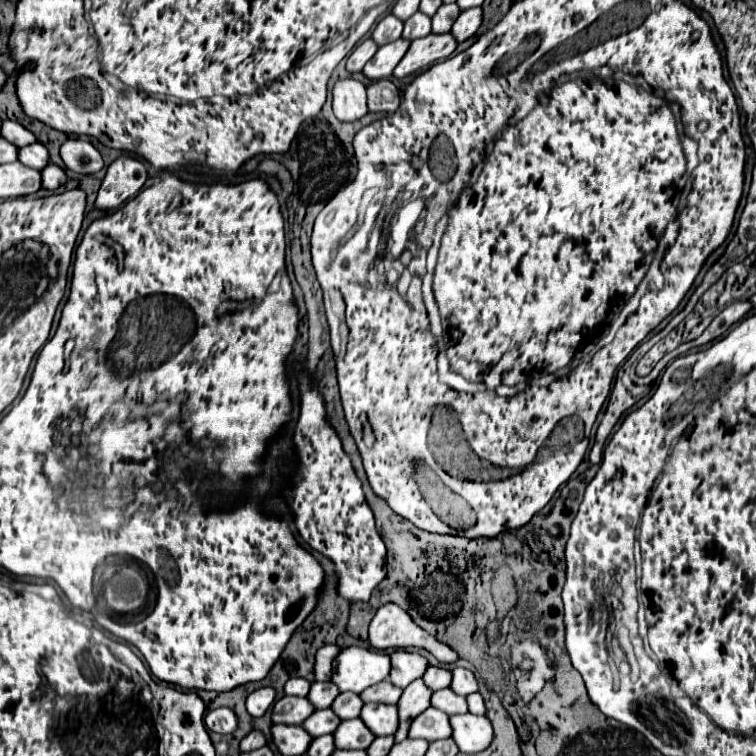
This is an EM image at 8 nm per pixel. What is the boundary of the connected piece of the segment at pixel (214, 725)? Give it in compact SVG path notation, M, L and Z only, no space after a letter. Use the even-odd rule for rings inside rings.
M220 707L209 710L204 717L207 729L215 733L233 733L239 727L236 714L228 707Z

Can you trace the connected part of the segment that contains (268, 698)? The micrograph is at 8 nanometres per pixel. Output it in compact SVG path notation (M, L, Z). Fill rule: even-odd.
M261 687L253 693L247 695L245 699L245 707L247 707L247 713L253 715L253 717L261 717L275 701L275 689L271 687Z

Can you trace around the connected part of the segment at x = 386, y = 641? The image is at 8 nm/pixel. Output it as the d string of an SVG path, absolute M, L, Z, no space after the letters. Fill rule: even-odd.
M385 603L369 623L369 645L375 649L425 649L441 665L451 665L459 657L445 643L415 625L411 615L397 603Z

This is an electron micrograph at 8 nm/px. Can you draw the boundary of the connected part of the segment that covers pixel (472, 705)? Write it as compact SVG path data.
M471 693L465 697L467 699L467 709L469 713L475 713L475 715L483 715L485 713L485 705L483 705L483 697L479 693Z

